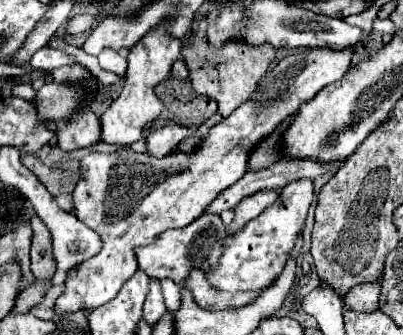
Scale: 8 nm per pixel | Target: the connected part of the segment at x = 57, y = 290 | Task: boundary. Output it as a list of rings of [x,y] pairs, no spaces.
[[[54,285],[50,287],[50,291],[46,293],[46,297],[42,299],[42,303],[38,303],[36,307],[30,309],[30,313],[38,319],[52,319],[54,317],[54,303],[60,297],[60,293],[64,291],[64,285]]]

